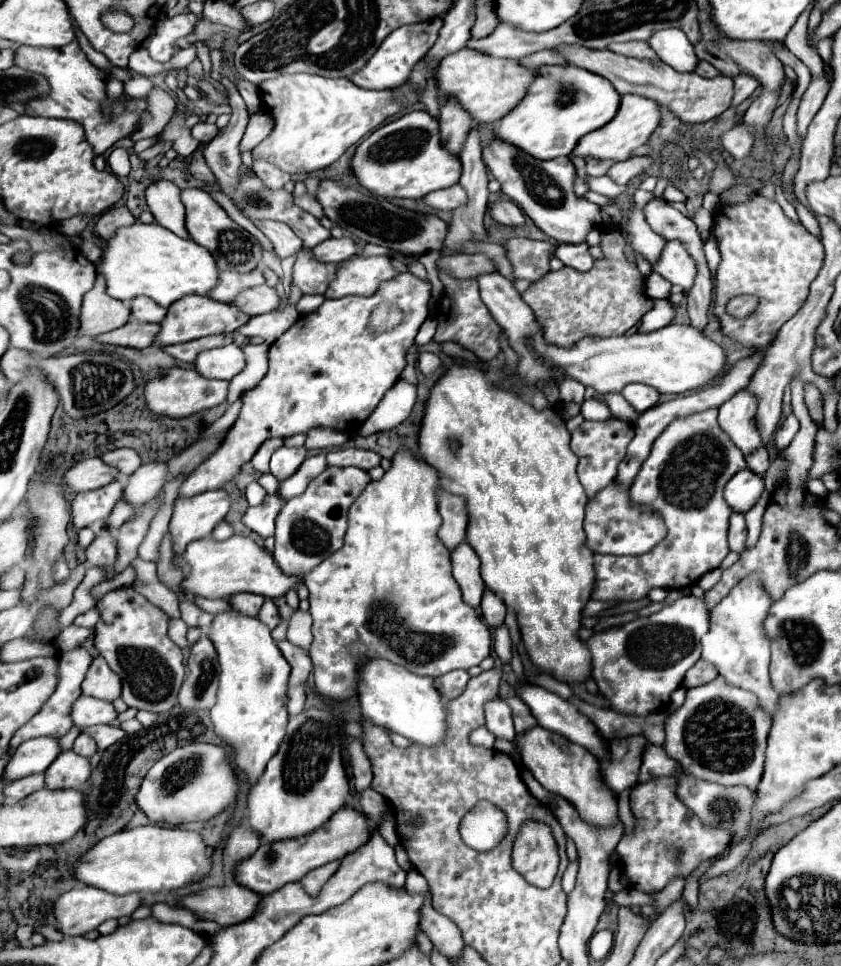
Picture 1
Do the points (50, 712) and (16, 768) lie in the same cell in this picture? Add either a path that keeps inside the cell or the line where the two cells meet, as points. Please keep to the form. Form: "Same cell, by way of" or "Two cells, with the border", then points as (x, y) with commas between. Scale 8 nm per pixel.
Two cells, with the border (13, 749), (16, 749), (18, 746), (20, 746), (20, 744), (23, 744), (28, 740), (33, 740), (37, 737), (55, 737), (55, 739), (59, 739)

